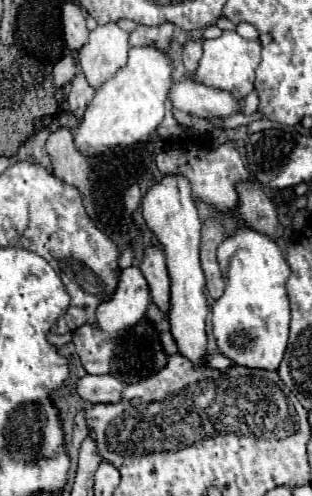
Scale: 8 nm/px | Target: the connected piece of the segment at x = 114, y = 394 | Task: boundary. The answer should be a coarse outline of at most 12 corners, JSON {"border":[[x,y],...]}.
{"border":[[85,374],[77,394],[91,404],[121,400],[123,382]]}

